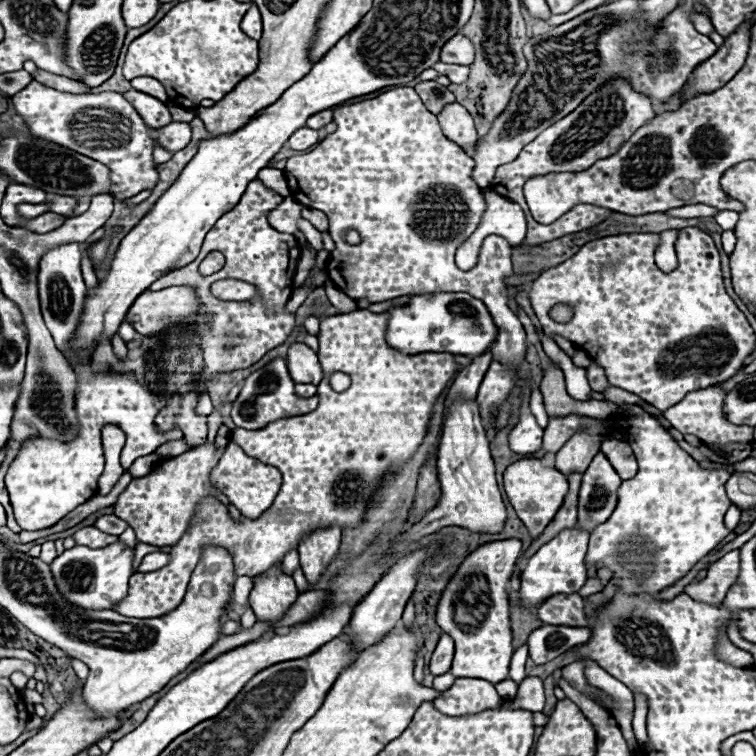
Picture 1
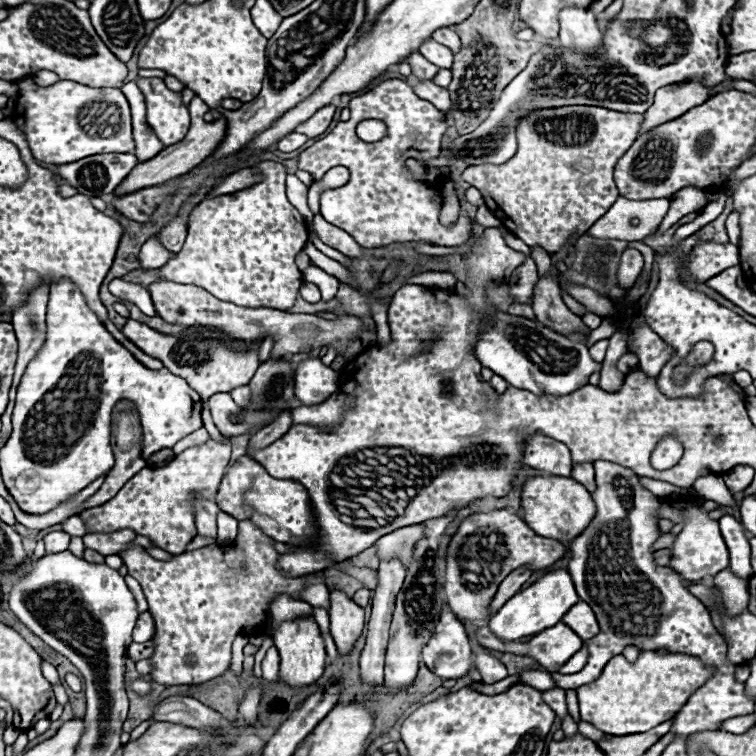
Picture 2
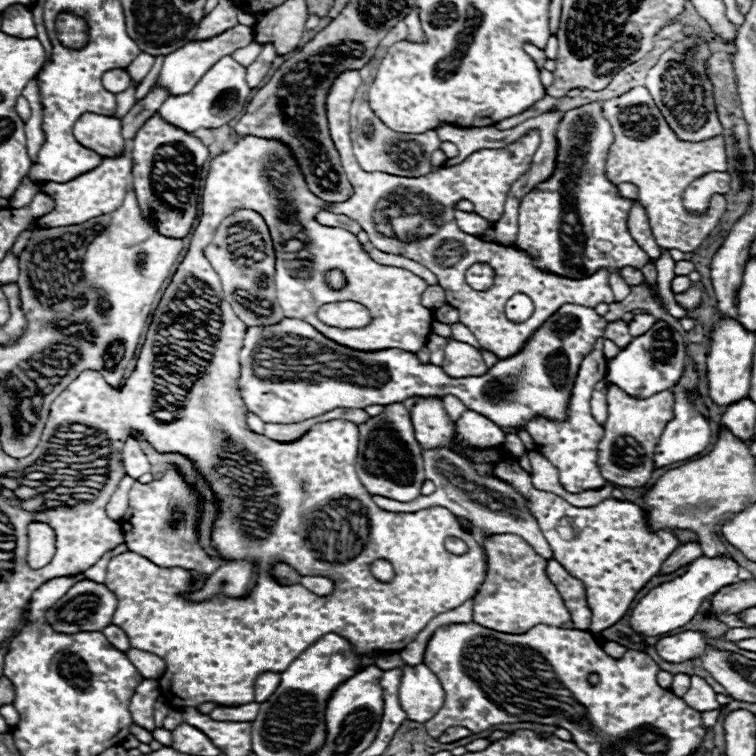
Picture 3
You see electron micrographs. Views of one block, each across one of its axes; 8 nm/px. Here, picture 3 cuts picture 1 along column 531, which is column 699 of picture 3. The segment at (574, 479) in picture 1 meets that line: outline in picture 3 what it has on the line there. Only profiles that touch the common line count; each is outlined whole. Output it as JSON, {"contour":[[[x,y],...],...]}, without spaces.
{"contour":[[[686,542],[686,544],[682,544],[680,548],[676,548],[670,556],[668,556],[668,560],[662,564],[662,568],[660,568],[660,576],[666,576],[666,574],[672,574],[672,572],[676,572],[678,568],[682,568],[682,566],[688,566],[690,562],[694,562],[696,558],[700,558],[702,556],[702,548],[698,546],[698,544],[694,544],[694,542]]]}

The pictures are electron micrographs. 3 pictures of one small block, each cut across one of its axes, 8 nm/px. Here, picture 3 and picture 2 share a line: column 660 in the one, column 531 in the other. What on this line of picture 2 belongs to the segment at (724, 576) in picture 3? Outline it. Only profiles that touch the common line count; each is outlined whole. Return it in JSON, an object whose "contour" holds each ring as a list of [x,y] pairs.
{"contour":[[[556,568],[538,578],[532,586],[526,590],[520,590],[516,596],[512,596],[492,618],[490,618],[490,630],[502,638],[502,640],[520,640],[524,636],[534,636],[554,624],[560,622],[560,618],[578,602],[578,594],[574,590],[572,576],[566,568]]]}

